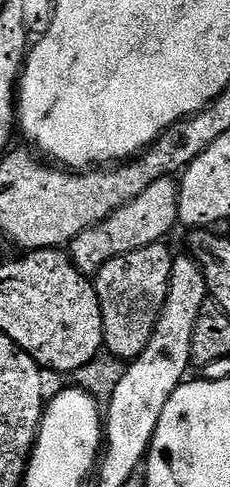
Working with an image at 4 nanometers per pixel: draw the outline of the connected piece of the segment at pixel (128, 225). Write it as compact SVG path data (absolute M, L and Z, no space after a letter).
M174 177L155 181L148 189L144 189L144 193L140 193L140 197L136 197L136 201L116 209L116 213L112 213L104 221L84 229L84 233L73 239L68 248L74 264L86 276L93 277L98 274L99 269L108 265L108 261L112 261L112 257L124 257L124 253L163 242L165 235L173 227L179 226L178 185L179 180Z

